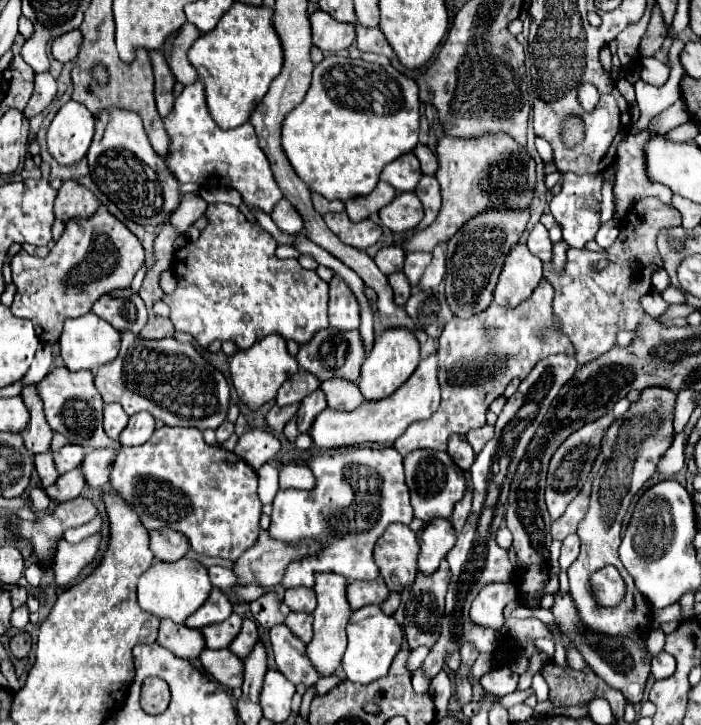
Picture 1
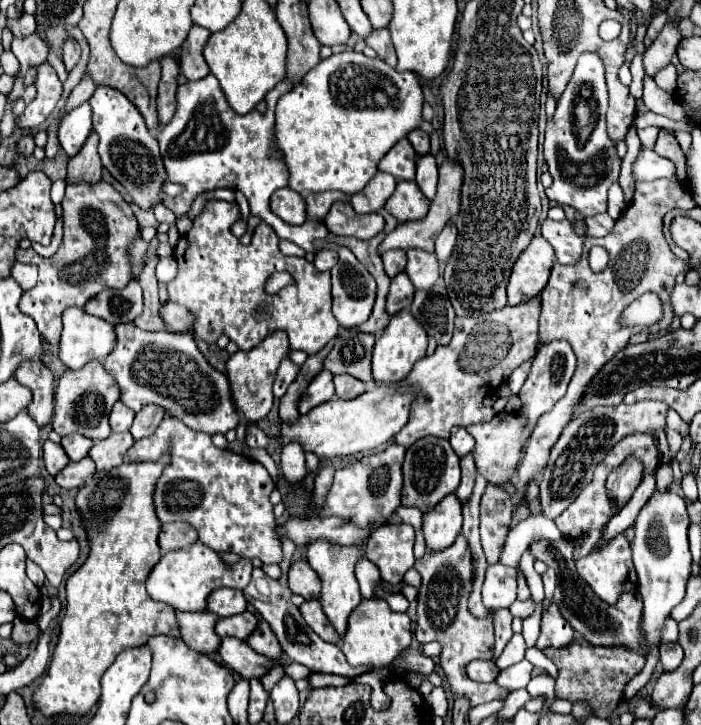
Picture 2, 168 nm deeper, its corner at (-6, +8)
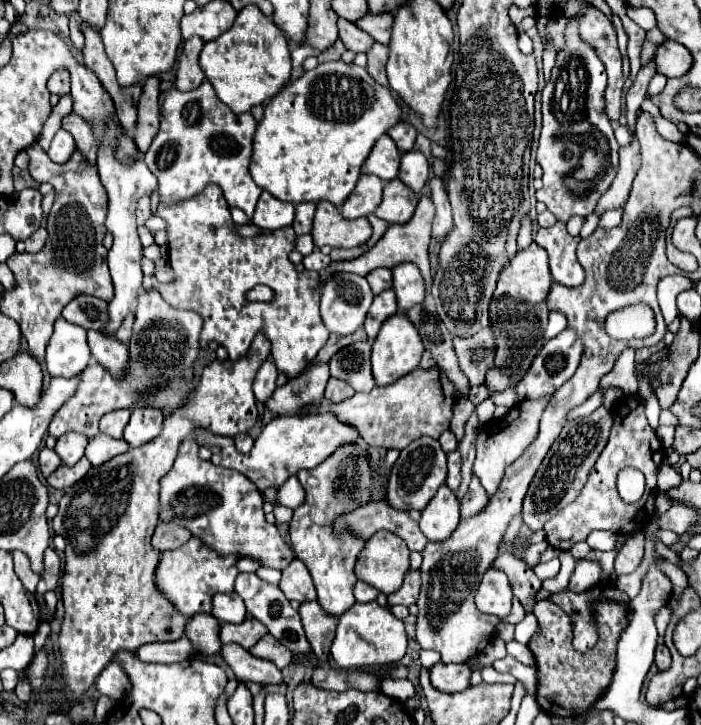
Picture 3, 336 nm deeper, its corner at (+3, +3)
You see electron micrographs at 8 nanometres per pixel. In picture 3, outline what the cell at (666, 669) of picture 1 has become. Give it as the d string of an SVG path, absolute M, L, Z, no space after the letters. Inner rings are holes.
M660 644L656 648L656 660L654 662L656 662L658 670L666 670L670 666L670 652L668 652L668 648L664 644Z

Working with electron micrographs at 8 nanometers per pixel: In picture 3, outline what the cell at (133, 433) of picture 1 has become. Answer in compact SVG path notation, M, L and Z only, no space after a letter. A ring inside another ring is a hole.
M134 408L128 426L124 428L124 440L130 446L142 446L154 440L162 432L164 414L158 408Z

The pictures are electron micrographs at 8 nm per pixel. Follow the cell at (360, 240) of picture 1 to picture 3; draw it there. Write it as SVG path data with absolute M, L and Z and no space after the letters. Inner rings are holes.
M326 200L316 204L312 238L318 248L354 248L358 244L364 244L370 238L370 234L372 228L366 218L346 220L334 204Z

